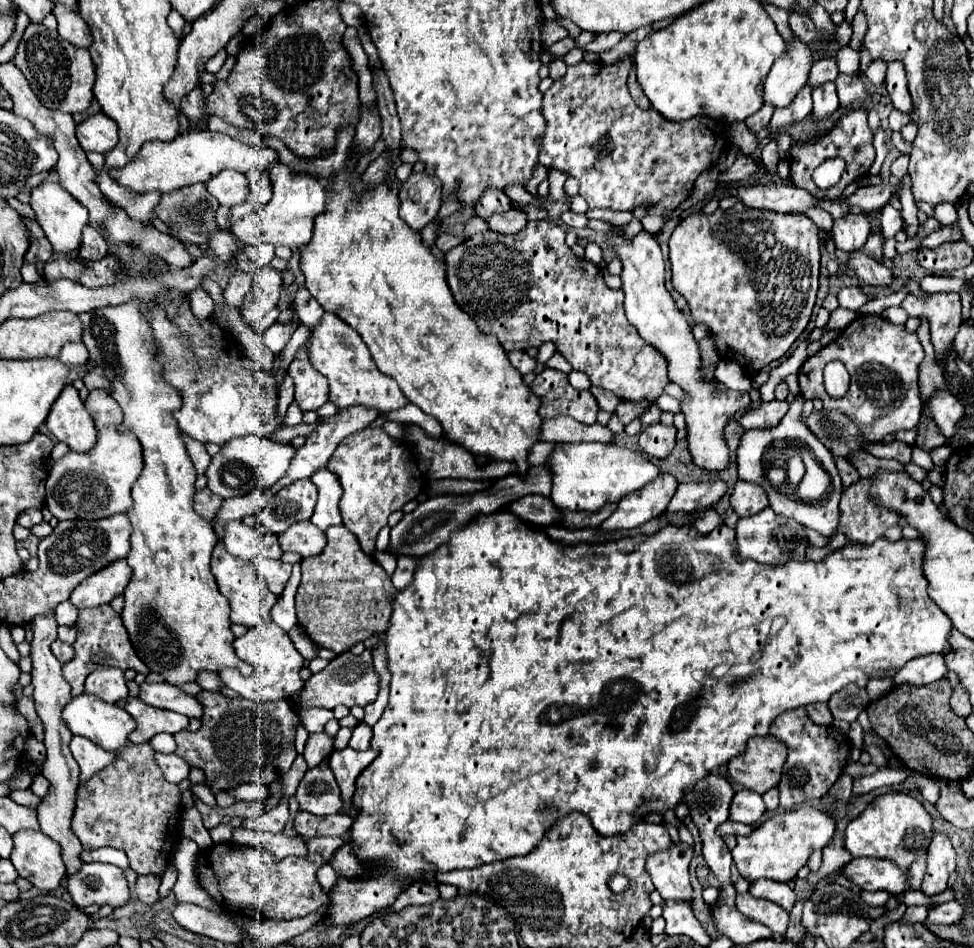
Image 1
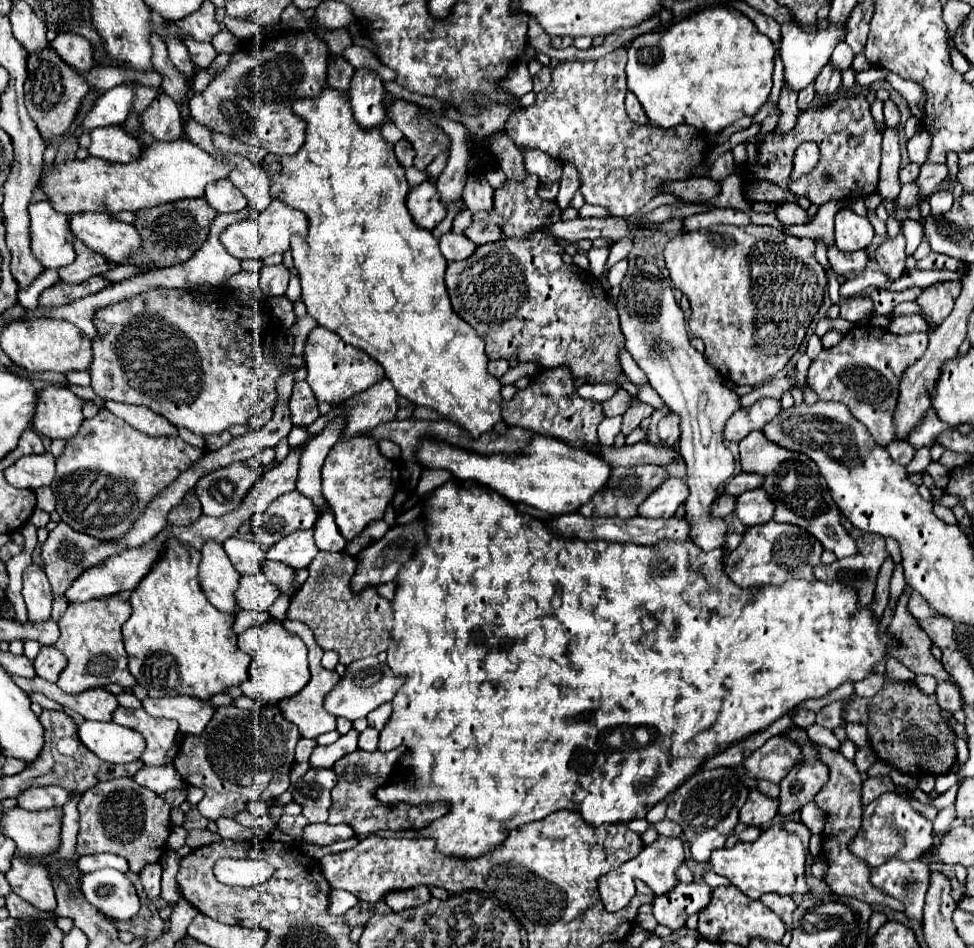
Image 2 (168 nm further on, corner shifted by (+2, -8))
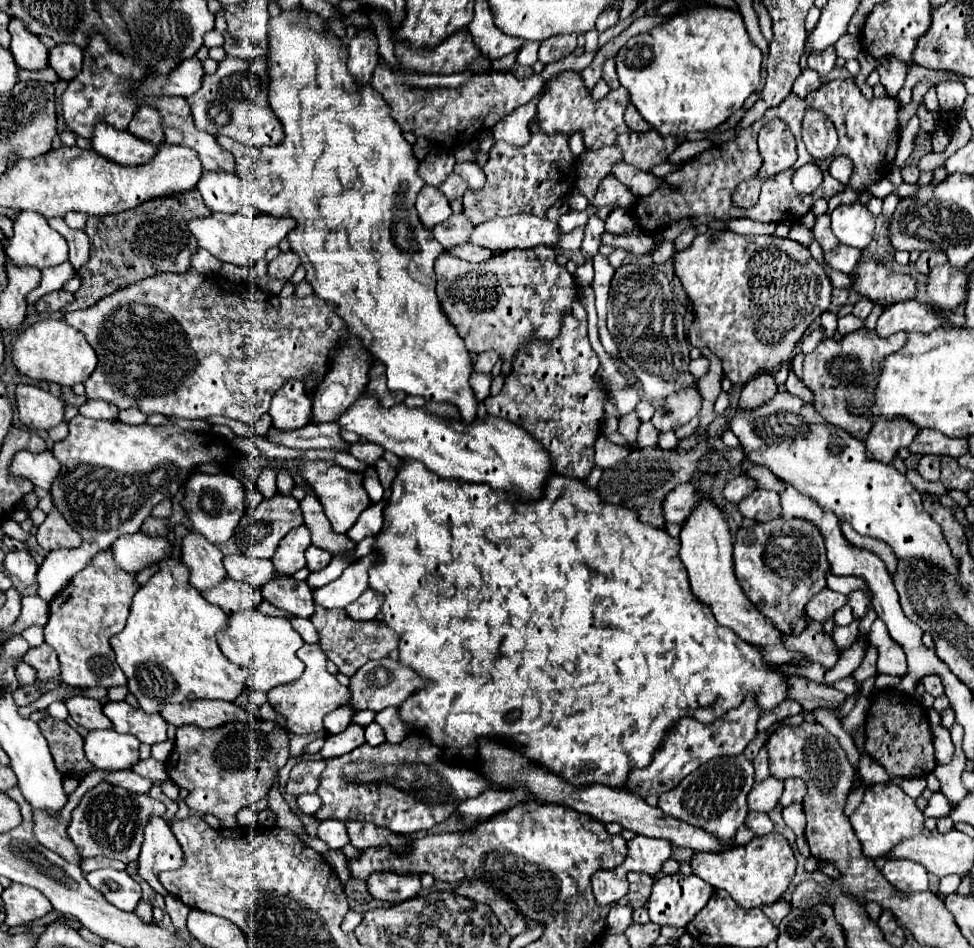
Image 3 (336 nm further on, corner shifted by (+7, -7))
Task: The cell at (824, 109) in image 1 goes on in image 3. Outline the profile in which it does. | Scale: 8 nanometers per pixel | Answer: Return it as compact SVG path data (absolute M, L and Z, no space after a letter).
M825 48L825 52L817 52L817 56L809 56L809 68L817 70L819 76L827 76L835 66L837 54L835 48Z

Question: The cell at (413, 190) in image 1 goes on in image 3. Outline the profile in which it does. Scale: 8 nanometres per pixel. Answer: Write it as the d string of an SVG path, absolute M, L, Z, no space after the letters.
M425 186L415 202L415 208L419 212L419 218L425 228L433 228L435 224L447 220L451 216L449 200L443 196L443 192L435 186Z

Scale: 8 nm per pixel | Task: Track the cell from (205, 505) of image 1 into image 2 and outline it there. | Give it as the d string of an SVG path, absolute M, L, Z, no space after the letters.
M186 495L182 499L182 503L170 511L168 521L170 521L170 525L192 525L194 521L198 521L200 515L202 515L200 501L196 497Z

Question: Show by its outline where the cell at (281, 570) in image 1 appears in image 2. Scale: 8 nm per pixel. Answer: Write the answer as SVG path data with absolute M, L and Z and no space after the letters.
M264 575L242 577L236 589L238 607L250 611L268 611L270 605L278 599L278 595L278 589L274 589L274 585L270 585Z

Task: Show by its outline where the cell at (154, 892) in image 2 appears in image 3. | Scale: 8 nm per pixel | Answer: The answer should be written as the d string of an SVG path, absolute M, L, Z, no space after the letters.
M153 816L153 820L149 820L149 824L145 826L145 840L141 844L139 854L141 878L147 880L155 892L167 896L167 890L157 880L157 874L163 870L177 870L181 866L183 866L183 852L169 824L161 816Z

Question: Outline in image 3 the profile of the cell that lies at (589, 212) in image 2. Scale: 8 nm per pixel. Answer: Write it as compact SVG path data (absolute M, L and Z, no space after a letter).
M615 208L611 216L605 220L605 230L611 234L627 234L633 228L635 228L635 220L627 210L621 210L621 208Z

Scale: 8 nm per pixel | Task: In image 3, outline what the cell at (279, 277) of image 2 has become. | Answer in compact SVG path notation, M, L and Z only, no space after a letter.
M289 250L289 252L281 252L275 260L269 262L269 272L271 272L275 278L289 280L289 278L295 274L295 270L297 270L299 264L301 264L301 262L297 260L297 254L293 254L291 250Z

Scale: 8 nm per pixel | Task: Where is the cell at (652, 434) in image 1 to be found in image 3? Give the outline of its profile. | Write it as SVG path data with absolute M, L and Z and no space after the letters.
M685 388L685 392L675 392L663 400L663 406L655 410L651 422L659 432L675 430L677 426L689 422L701 410L703 396L697 388Z

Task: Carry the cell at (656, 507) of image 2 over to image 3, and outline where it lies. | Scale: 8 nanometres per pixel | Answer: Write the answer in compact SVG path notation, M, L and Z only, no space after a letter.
M693 484L677 486L673 492L667 494L667 498L663 502L665 520L675 522L675 524L683 524L689 518L689 512L693 508L697 508L699 502L701 502L701 496Z

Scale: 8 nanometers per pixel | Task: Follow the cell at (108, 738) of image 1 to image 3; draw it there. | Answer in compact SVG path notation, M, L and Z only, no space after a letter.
M91 730L85 738L85 756L93 770L131 770L139 762L139 740L131 734L117 734L115 730Z

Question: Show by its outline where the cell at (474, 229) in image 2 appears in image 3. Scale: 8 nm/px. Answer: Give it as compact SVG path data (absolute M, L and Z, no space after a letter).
M453 214L449 220L437 224L433 230L433 238L445 248L455 248L459 244L465 244L473 232L473 224L465 214Z

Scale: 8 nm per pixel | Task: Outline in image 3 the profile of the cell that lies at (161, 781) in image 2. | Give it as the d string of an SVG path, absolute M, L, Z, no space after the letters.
M123 770L123 772L109 772L105 776L105 782L113 784L113 786L121 786L121 788L127 788L131 792L147 792L153 782L149 778L143 778L139 774L135 774L133 770Z

